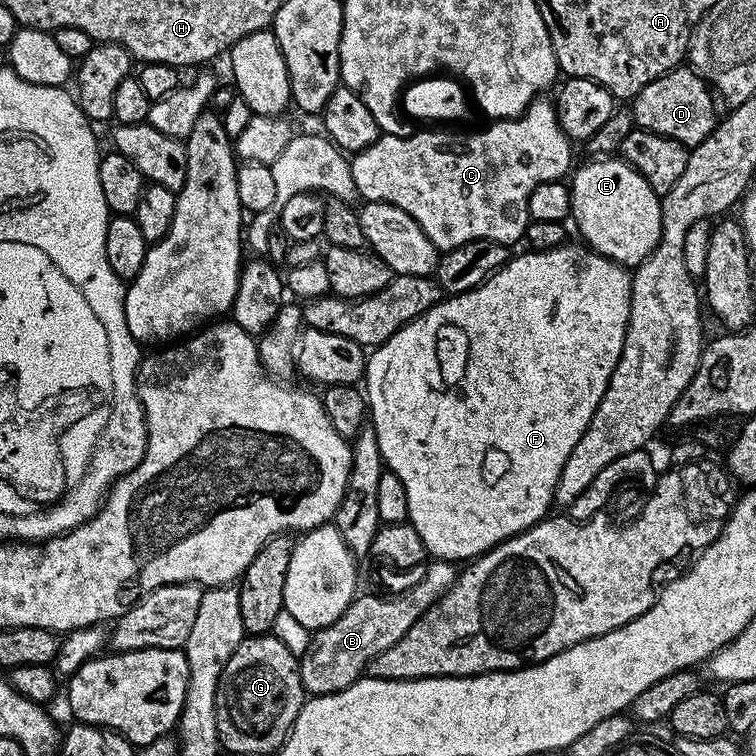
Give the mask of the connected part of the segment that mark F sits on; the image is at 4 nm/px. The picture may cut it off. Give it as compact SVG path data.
M569 242L554 250L524 250L521 256L513 255L507 264L496 269L495 274L484 283L468 292L458 292L441 299L439 304L426 310L426 314L414 318L405 328L400 328L398 334L390 337L386 343L375 345L367 357L366 399L370 409L370 427L376 432L380 457L384 459L387 471L398 474L398 478L402 478L402 486L406 486L407 523L418 530L418 538L422 538L429 557L471 562L503 540L533 528L549 515L548 507L553 507L556 487L566 460L570 458L574 446L578 446L578 438L582 438L590 426L618 366L626 338L632 297L629 269L606 259L587 246L577 244Z

